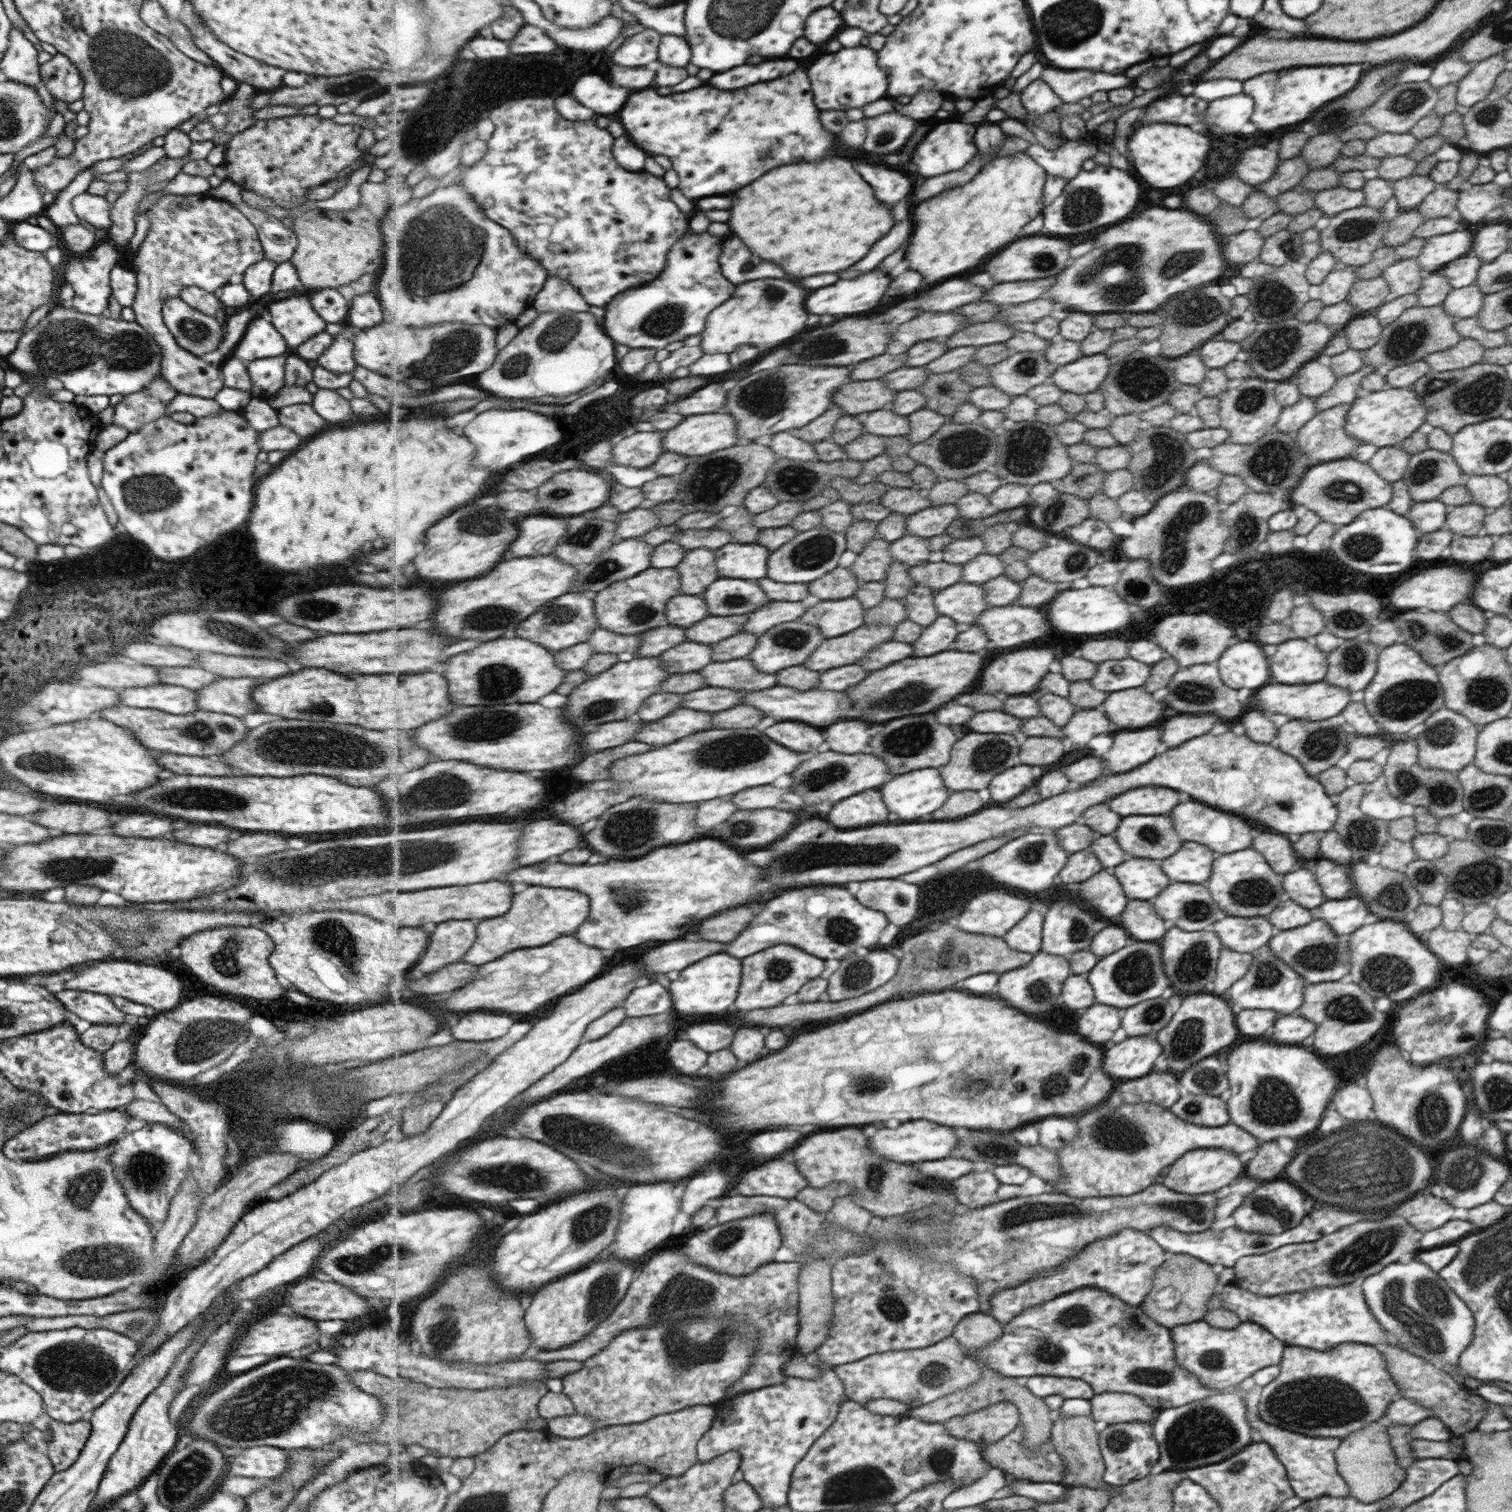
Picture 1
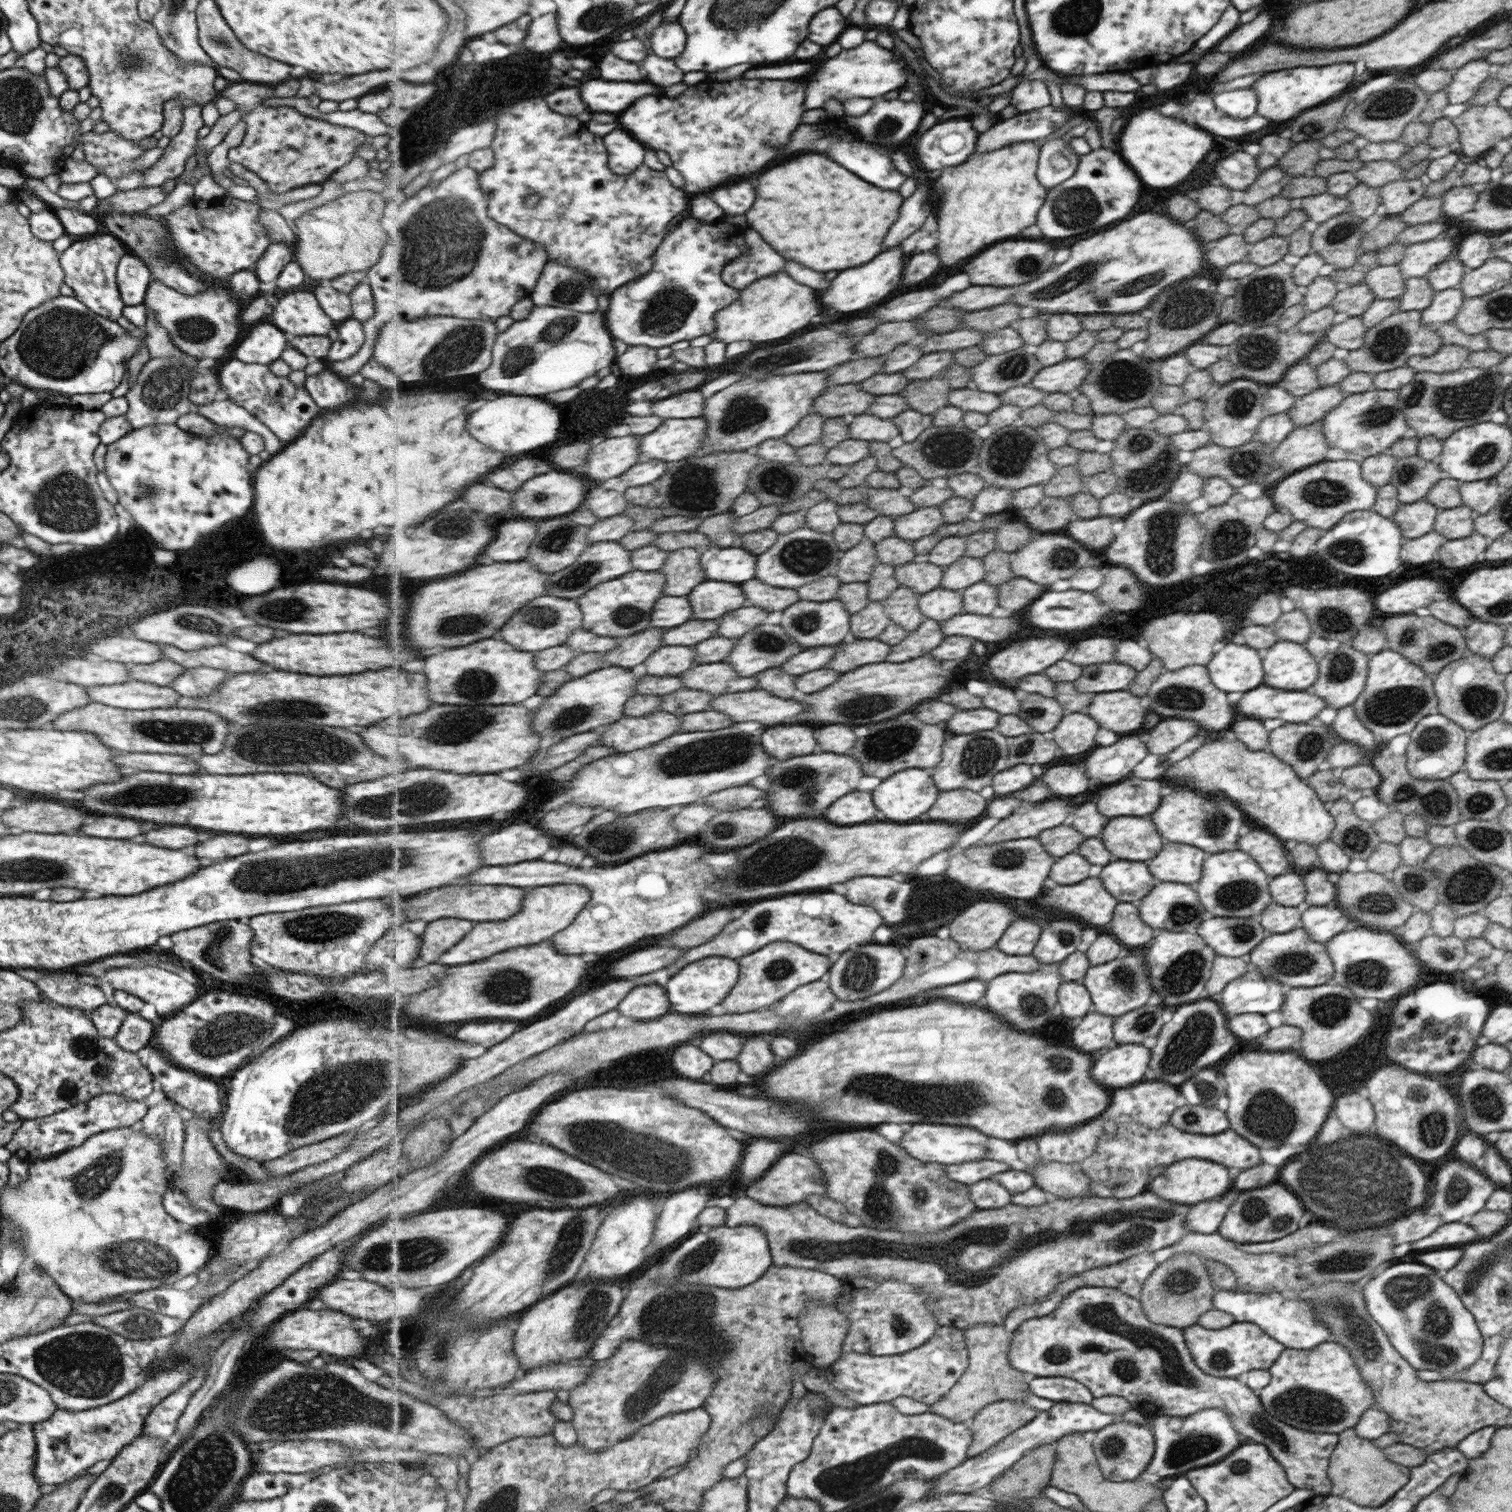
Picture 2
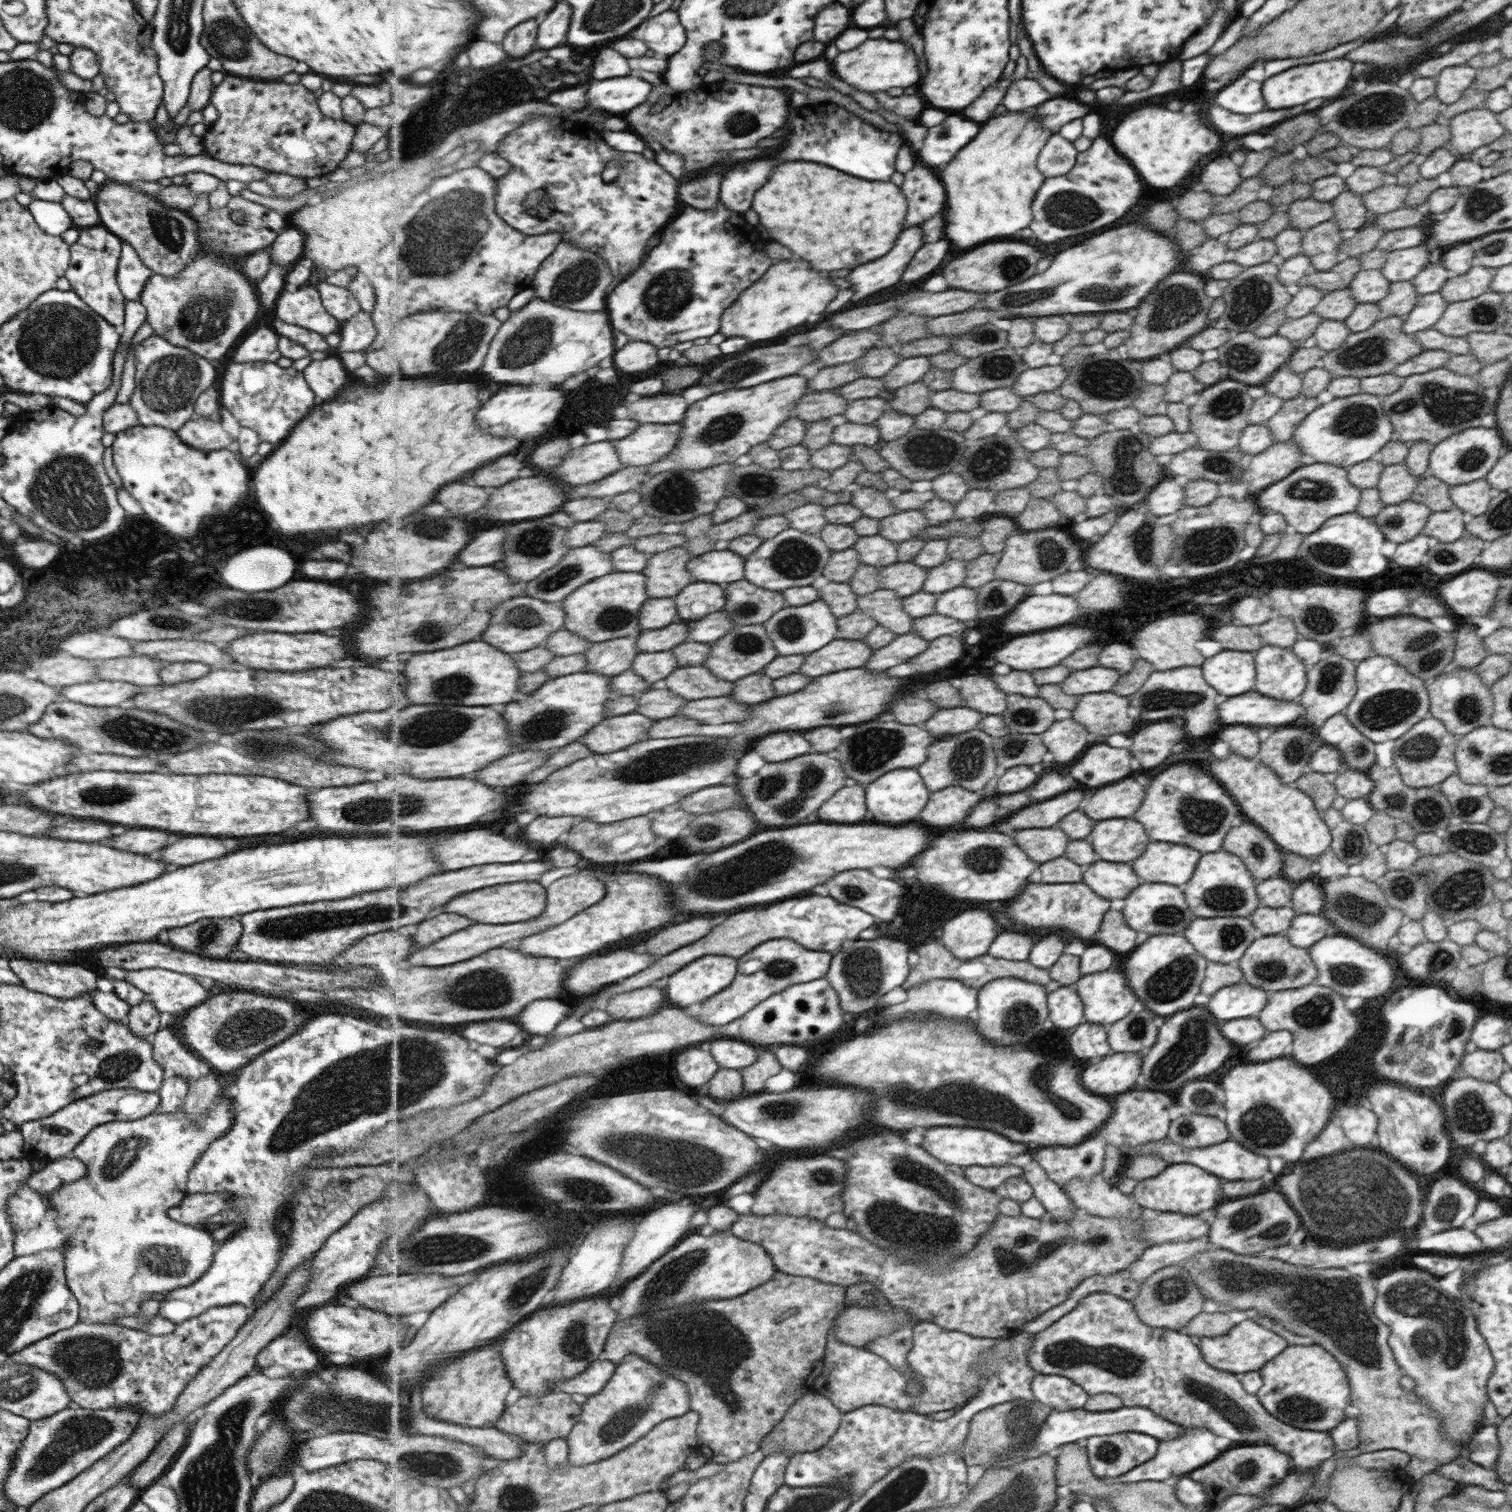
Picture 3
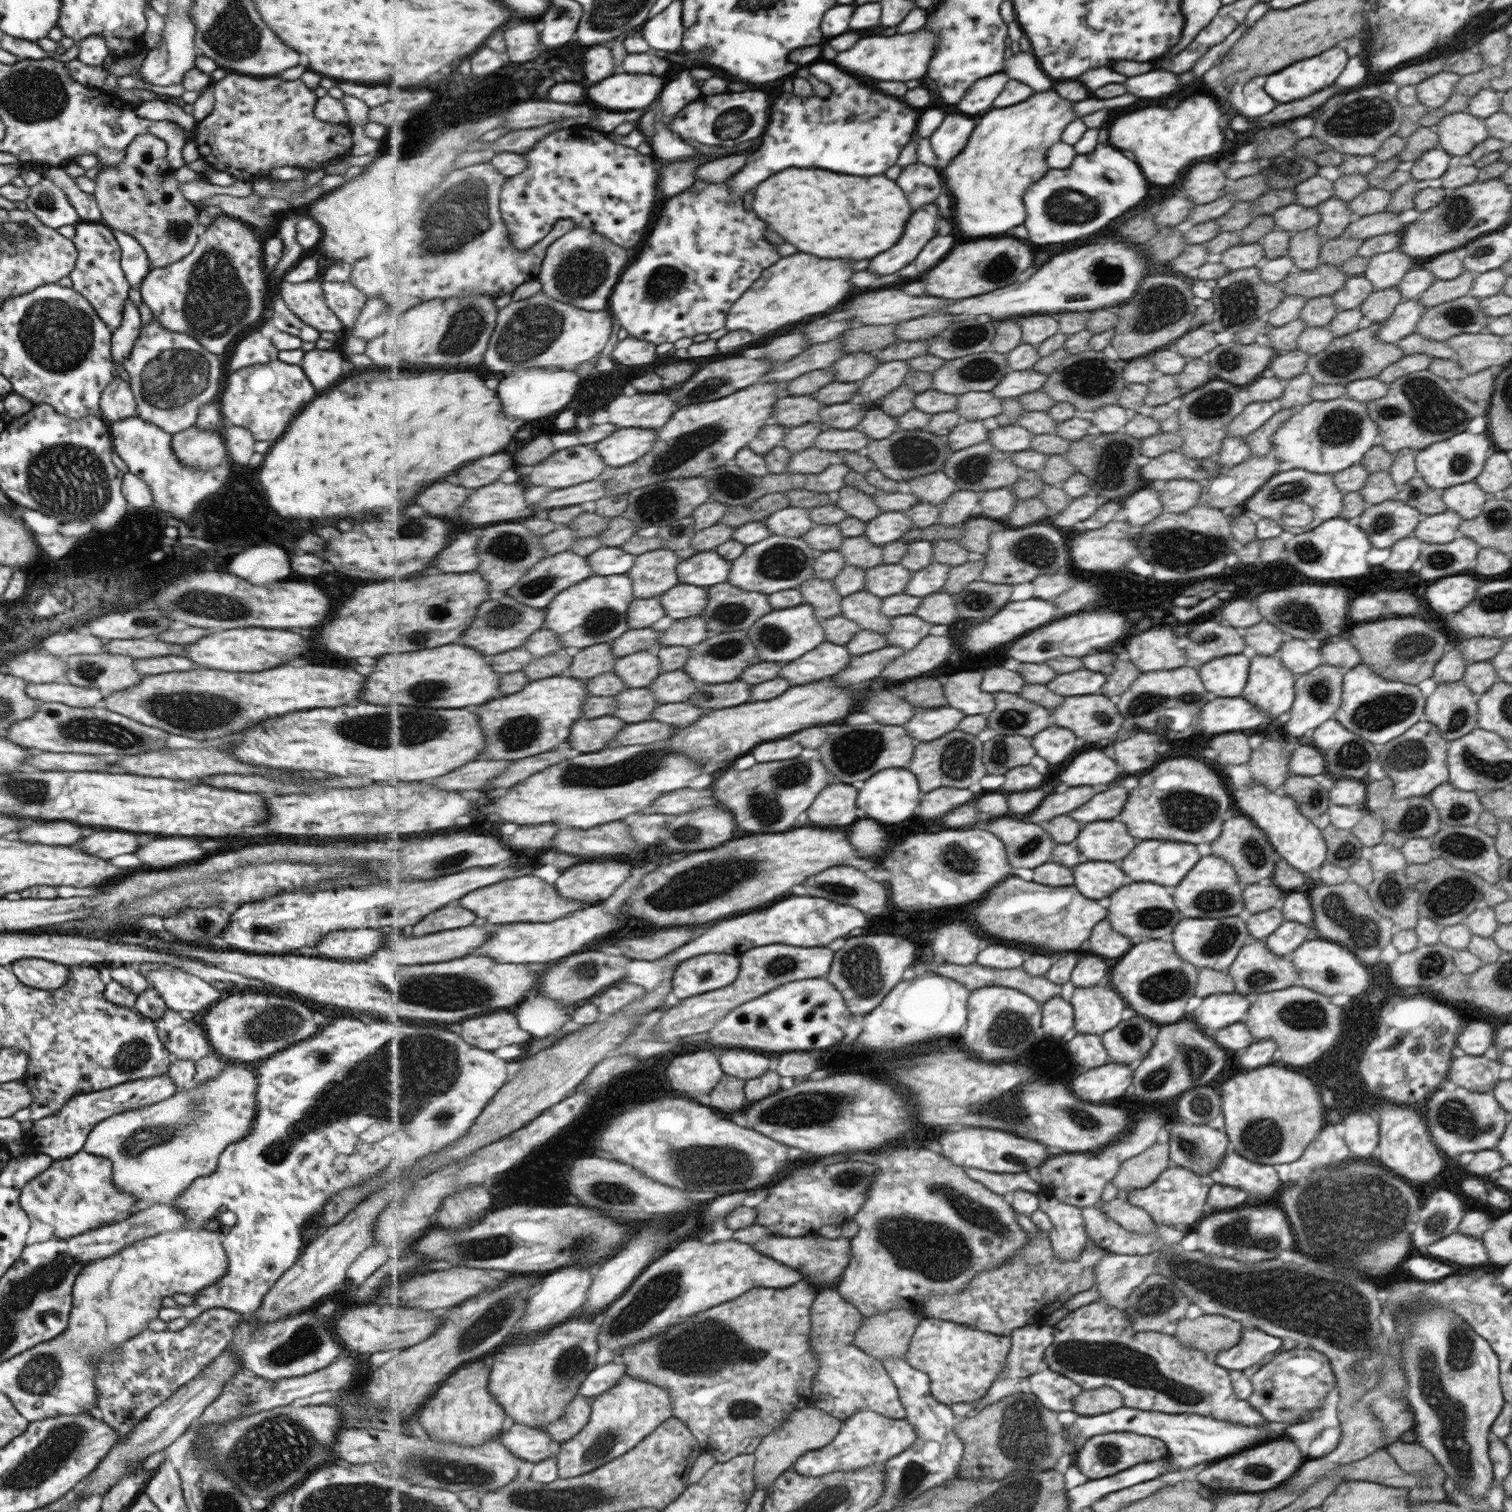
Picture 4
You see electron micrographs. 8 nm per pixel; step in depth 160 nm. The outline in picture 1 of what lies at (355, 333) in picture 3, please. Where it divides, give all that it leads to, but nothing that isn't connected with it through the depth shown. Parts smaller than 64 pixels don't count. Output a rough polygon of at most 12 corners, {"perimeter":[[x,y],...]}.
{"perimeter":[[344,329],[316,358],[319,367],[336,373],[354,369],[353,336]]}

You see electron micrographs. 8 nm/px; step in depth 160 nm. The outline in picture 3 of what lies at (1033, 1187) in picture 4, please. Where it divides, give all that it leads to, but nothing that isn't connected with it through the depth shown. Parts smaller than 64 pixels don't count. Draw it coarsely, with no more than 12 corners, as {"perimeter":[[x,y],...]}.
{"perimeter":[[965,1167],[977,1186],[1001,1191],[1012,1178],[1024,1177],[1024,1167]]}

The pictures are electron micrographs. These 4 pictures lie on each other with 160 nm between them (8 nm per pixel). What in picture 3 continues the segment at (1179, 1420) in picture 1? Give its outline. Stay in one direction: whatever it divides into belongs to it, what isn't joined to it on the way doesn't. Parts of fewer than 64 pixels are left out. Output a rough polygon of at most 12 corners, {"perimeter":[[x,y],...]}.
{"perimeter":[[1183,1428],[1155,1457],[1110,1482],[1171,1481],[1211,1462],[1214,1432]]}

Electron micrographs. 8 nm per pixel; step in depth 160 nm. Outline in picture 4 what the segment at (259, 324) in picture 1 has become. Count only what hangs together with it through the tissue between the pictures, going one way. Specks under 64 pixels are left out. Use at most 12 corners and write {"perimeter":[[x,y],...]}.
{"perimeter":[[256,331],[235,344],[233,371],[275,360],[278,350]]}

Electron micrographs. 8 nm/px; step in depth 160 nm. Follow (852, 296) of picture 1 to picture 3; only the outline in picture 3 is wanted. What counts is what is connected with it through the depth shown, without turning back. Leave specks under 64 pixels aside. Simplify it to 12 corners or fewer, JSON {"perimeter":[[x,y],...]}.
{"perimeter":[[907,228],[887,258],[863,264],[849,276],[853,302],[895,286],[915,252],[923,228]]}

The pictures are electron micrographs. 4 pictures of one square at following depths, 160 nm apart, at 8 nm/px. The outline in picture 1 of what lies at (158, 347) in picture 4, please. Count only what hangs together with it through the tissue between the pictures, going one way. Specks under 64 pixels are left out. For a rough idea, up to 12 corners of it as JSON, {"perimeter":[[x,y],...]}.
{"perimeter":[[161,375],[113,406],[128,433],[165,415],[177,394]]}

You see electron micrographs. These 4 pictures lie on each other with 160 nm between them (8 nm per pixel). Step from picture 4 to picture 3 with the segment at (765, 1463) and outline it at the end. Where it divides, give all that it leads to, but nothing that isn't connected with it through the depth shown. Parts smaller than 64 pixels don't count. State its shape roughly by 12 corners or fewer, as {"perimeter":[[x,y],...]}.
{"perimeter":[[816,1391],[790,1407],[769,1435],[783,1448],[815,1452],[837,1435],[844,1414]]}

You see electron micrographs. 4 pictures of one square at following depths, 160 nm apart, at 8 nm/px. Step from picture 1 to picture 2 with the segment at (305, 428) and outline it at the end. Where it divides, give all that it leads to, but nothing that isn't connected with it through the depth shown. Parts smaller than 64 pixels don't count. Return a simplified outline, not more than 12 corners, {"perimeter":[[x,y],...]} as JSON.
{"perimeter":[[231,359],[216,376],[227,400],[281,443],[321,411],[267,365]]}

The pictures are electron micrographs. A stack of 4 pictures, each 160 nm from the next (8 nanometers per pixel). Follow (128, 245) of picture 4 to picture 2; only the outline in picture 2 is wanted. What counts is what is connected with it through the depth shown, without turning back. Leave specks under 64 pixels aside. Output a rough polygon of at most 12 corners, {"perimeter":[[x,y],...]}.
{"perimeter":[[125,251],[116,268],[124,306],[143,302],[150,270]]}

